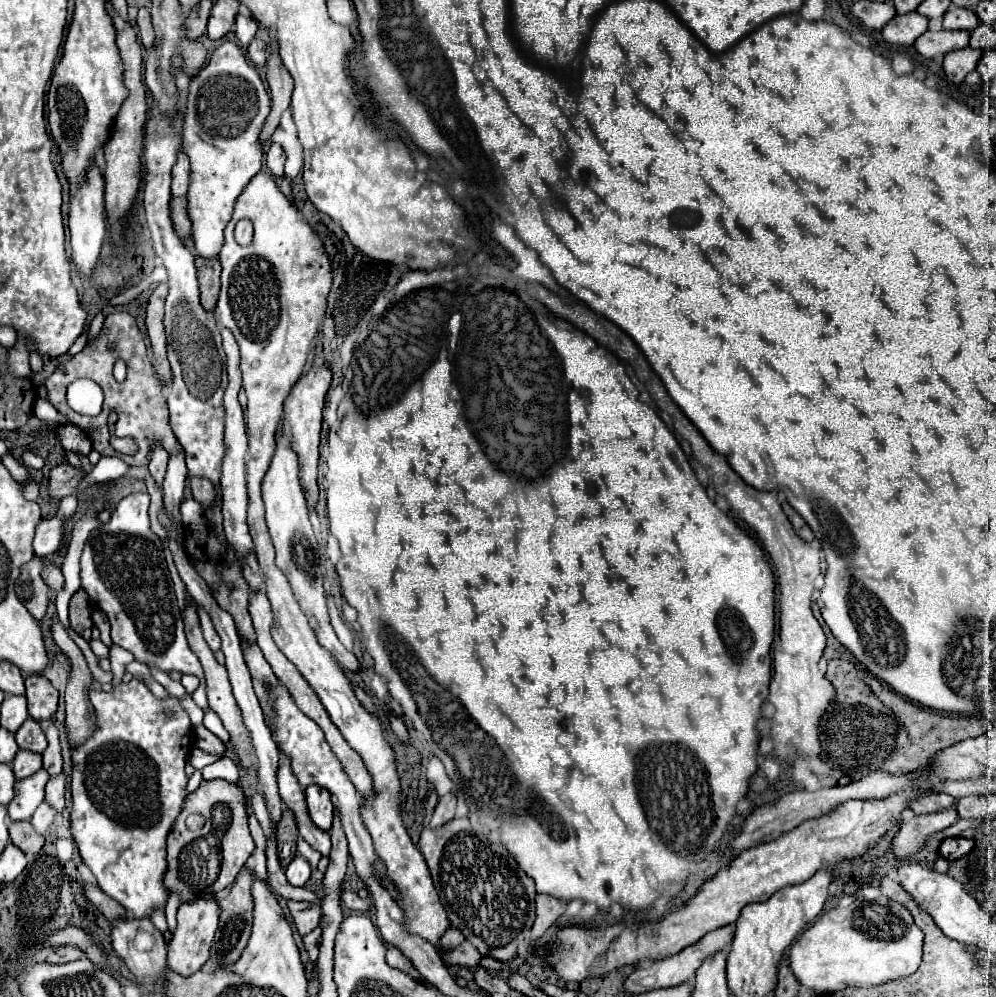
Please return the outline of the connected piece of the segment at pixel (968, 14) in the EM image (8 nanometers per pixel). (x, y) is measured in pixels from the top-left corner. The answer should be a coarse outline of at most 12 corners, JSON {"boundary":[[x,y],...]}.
{"boundary":[[952,5],[944,29],[972,31],[980,19],[972,9]]}

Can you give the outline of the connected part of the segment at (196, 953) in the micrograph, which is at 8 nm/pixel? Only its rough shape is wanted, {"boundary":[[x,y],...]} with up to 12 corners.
{"boundary":[[212,895],[182,903],[168,965],[188,977],[210,957],[218,927]]}

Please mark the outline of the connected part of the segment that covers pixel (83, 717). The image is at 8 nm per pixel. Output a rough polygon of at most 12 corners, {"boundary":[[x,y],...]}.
{"boundary":[[58,619],[56,645],[70,657],[66,735],[72,749],[94,733],[92,673]]}

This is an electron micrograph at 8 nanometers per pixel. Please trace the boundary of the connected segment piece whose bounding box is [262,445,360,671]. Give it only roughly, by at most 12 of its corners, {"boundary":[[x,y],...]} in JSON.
{"boundary":[[278,445],[262,481],[276,567],[318,643],[358,671],[326,609],[298,459]]}

